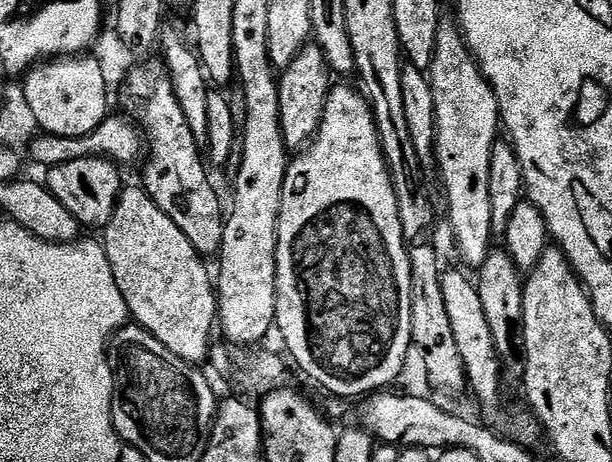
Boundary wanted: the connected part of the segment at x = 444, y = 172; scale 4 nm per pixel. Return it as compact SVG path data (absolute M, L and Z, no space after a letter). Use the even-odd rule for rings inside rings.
M440 20L439 34L435 44L435 54L431 60L429 80L435 100L435 160L439 165L439 177L443 180L443 193L447 196L447 221L451 224L451 233L455 236L455 245L459 248L459 257L465 264L477 267L485 263L492 248L491 208L489 207L489 155L493 151L501 133L499 104L491 85L483 78L483 72L472 57L458 24Z

